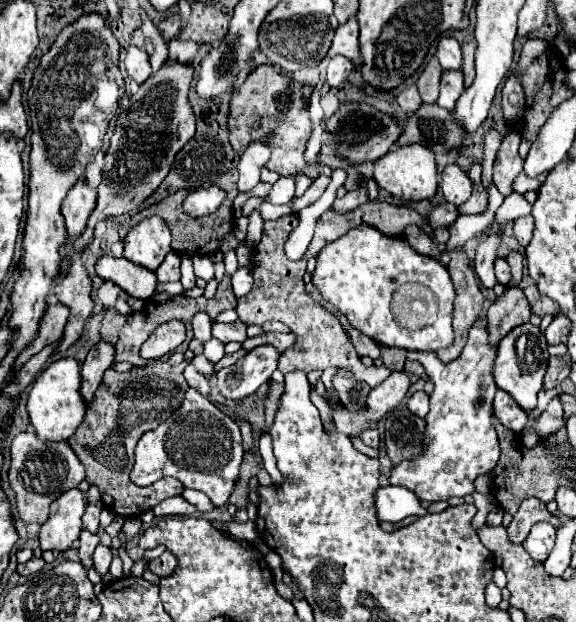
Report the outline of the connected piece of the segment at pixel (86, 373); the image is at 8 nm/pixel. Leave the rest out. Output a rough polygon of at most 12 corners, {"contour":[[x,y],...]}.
{"contour":[[100,340],[82,364],[82,396],[90,402],[114,364],[114,346]]}

